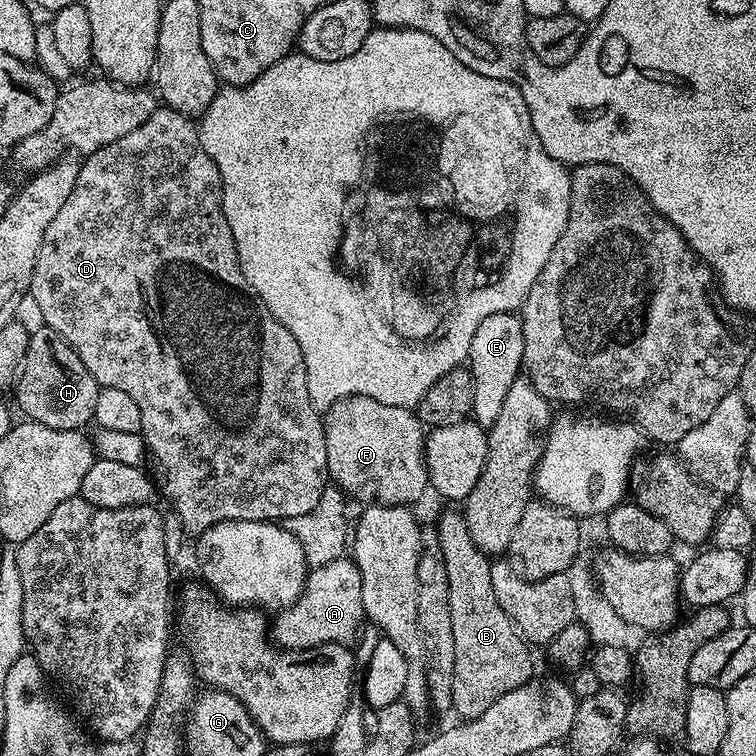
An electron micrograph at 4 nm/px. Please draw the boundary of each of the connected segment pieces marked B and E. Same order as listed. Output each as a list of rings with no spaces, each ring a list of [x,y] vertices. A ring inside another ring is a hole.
[[[463,511],[442,513],[440,521],[434,525],[434,531],[442,546],[446,578],[450,582],[450,622],[454,626],[454,690],[451,711],[457,712],[461,721],[473,720],[486,714],[488,707],[498,698],[502,698],[502,694],[510,694],[510,690],[533,679],[532,656],[528,653],[530,648],[524,637],[512,625],[506,610],[498,606],[498,598],[494,598],[493,561],[480,552],[478,546],[474,546],[474,538],[470,538],[470,528],[466,526]]]
[[[499,312],[482,318],[478,330],[474,330],[474,342],[470,342],[467,363],[472,369],[474,382],[474,402],[471,419],[487,430],[502,414],[502,402],[510,391],[510,386],[521,375],[524,363],[524,339],[522,322],[516,312]]]

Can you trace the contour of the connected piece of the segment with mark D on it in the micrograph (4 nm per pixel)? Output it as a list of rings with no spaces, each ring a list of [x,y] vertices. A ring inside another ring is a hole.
[[[167,106],[157,107],[156,112],[150,114],[150,118],[146,118],[146,122],[142,122],[142,126],[138,126],[138,130],[130,130],[130,134],[126,134],[123,138],[118,138],[118,142],[110,142],[110,146],[102,146],[98,151],[89,152],[83,157],[80,164],[80,173],[74,182],[74,190],[70,190],[70,198],[66,198],[66,203],[62,205],[62,210],[58,210],[58,214],[54,217],[54,222],[50,222],[50,226],[46,226],[46,234],[42,238],[42,246],[38,250],[38,258],[34,262],[30,300],[36,303],[36,308],[40,311],[41,318],[44,319],[41,320],[43,327],[52,328],[58,334],[62,334],[62,338],[66,338],[66,342],[70,342],[70,346],[74,346],[78,358],[82,358],[82,362],[86,362],[86,370],[90,370],[90,374],[94,374],[94,378],[100,383],[101,388],[123,390],[125,394],[130,394],[130,398],[134,398],[134,402],[138,402],[138,410],[142,414],[140,432],[144,437],[145,445],[150,449],[151,455],[153,452],[161,466],[168,471],[168,477],[164,480],[164,488],[162,484],[163,495],[164,492],[168,495],[168,500],[172,503],[172,508],[176,511],[177,518],[193,534],[202,533],[210,526],[214,526],[218,522],[226,522],[227,520],[283,522],[288,519],[297,518],[298,515],[307,514],[310,510],[314,510],[314,506],[317,506],[324,488],[327,488],[330,484],[330,477],[328,475],[328,463],[326,462],[324,422],[321,413],[316,413],[319,412],[317,405],[313,404],[310,398],[306,362],[302,358],[302,346],[294,338],[294,334],[290,334],[290,330],[286,330],[286,326],[282,326],[282,322],[278,322],[278,318],[274,318],[274,314],[270,314],[270,310],[264,305],[260,295],[252,289],[250,282],[246,282],[246,278],[242,274],[240,263],[238,262],[238,254],[234,246],[234,234],[230,234],[230,222],[226,222],[224,187],[222,186],[222,178],[218,174],[218,166],[210,158],[210,154],[206,154],[206,150],[201,146],[197,125],[189,117]]]

